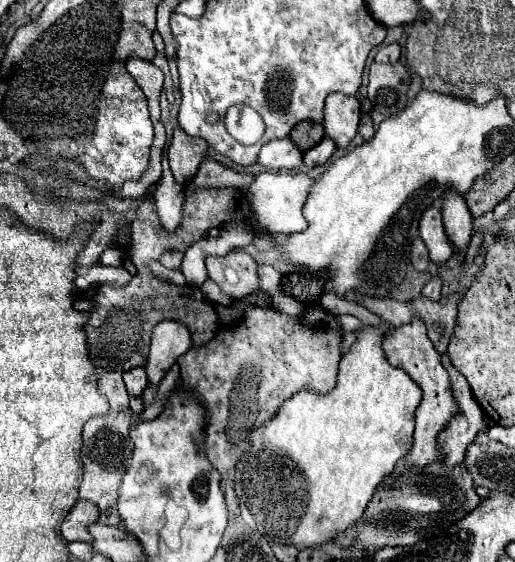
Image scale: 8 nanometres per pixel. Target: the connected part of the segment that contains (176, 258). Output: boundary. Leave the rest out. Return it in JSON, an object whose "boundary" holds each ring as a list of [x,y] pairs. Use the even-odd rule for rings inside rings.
{"boundary":[[[166,252],[164,256],[160,256],[160,264],[164,264],[166,268],[180,268],[182,262],[182,252]]]}

